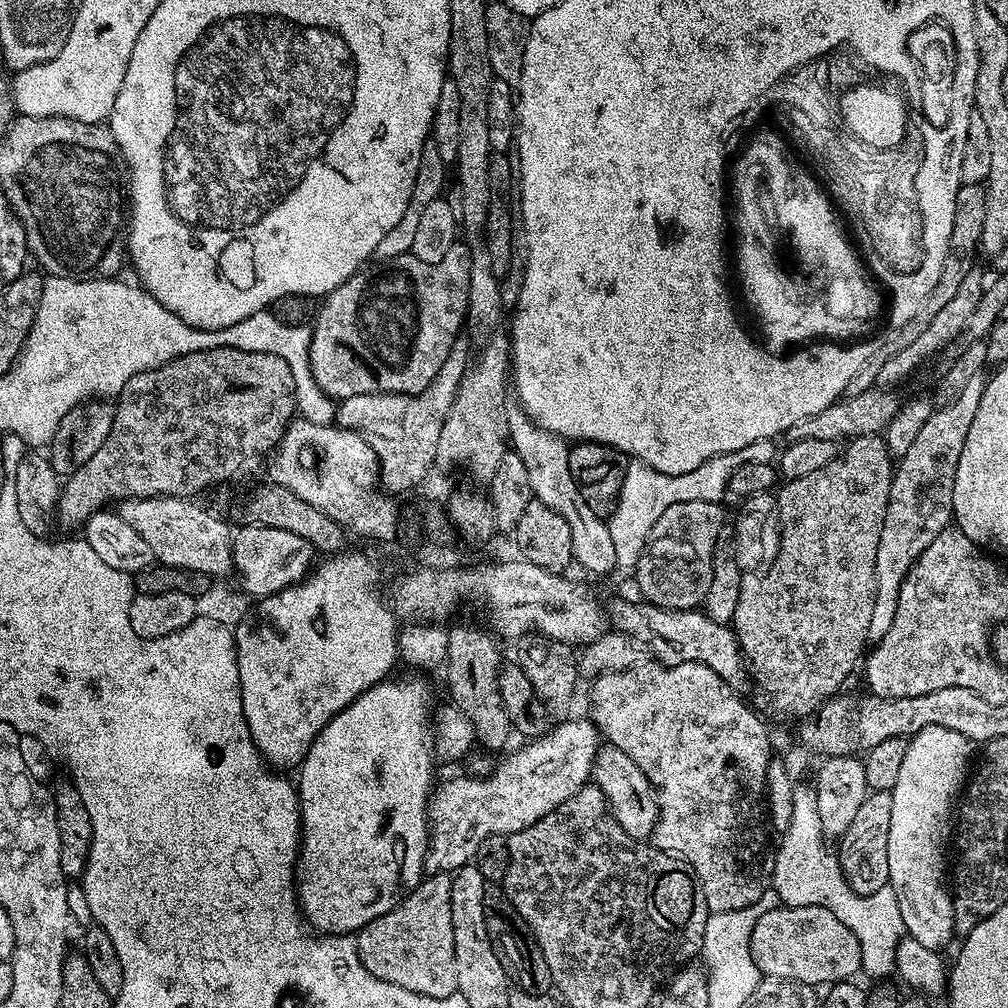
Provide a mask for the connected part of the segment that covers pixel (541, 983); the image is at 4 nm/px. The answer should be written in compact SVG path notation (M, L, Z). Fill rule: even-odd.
M485 887L484 913L486 934L490 934L494 954L498 954L498 962L502 962L502 970L508 975L509 981L527 992L547 993L553 987L550 969L546 966L546 960L534 934L531 933L530 926L526 926L522 914L518 914L518 910L514 910L514 906L505 898L503 887Z

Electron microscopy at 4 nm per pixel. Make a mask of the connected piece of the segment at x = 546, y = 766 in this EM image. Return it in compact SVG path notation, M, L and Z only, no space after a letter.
M584 718L584 720L564 720L556 729L545 731L543 736L538 736L527 741L525 748L520 748L517 752L512 752L504 761L495 765L494 771L491 775L482 778L474 778L465 774L459 774L456 778L450 778L440 783L433 789L428 803L428 846L427 854L424 859L424 873L427 876L433 876L436 873L452 873L459 869L462 865L471 863L475 859L478 846L482 846L482 842L491 836L513 836L518 830L526 830L526 826L534 826L534 822L538 822L538 818L542 818L546 814L550 814L550 810L554 810L578 791L583 788L585 784L589 783L592 775L592 764L596 761L596 751L602 746L602 737L600 731L597 730L595 724L591 719Z

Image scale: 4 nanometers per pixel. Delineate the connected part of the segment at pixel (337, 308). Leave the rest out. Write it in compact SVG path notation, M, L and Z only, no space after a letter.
M457 242L439 262L422 262L414 255L396 256L383 261L373 272L355 272L346 282L323 297L310 331L309 366L313 378L326 396L339 402L356 394L389 392L413 396L442 370L446 358L457 347L460 327L465 327L470 294L470 262L468 245Z

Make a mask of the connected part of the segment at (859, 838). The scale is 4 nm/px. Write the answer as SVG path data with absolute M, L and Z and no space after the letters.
M869 791L868 797L858 806L854 818L850 821L850 830L846 830L844 836L839 837L840 852L838 848L838 859L840 869L846 878L846 882L852 887L852 891L859 896L871 896L879 888L885 887L888 883L890 874L890 862L888 861L888 835L890 834L890 802L892 801L891 792Z

